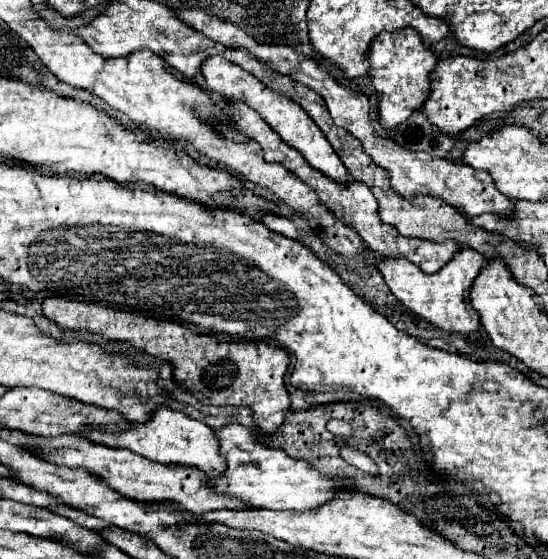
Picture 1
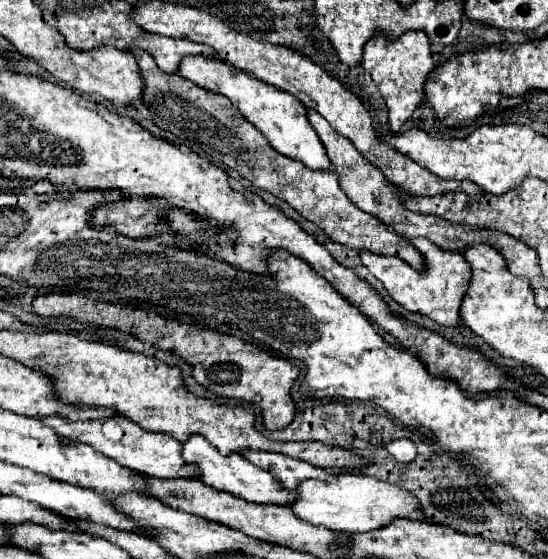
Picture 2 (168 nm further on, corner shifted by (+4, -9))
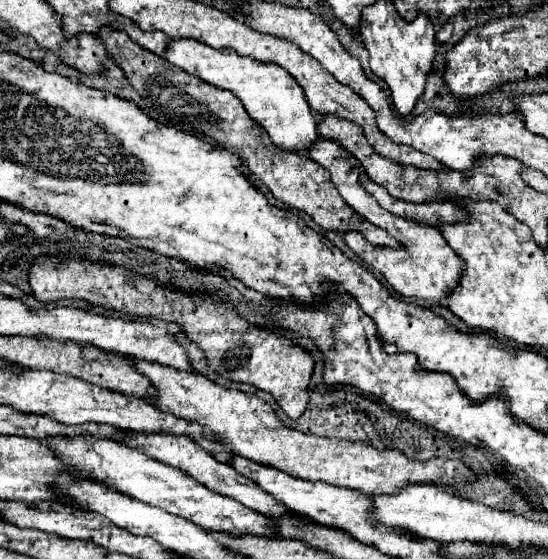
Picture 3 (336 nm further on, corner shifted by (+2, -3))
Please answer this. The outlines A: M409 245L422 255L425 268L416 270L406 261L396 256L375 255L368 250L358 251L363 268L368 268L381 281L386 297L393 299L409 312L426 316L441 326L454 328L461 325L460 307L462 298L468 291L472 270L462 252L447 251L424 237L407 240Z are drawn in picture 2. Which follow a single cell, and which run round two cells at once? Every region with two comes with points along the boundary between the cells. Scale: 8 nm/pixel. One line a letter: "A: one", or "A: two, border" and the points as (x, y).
A: one

